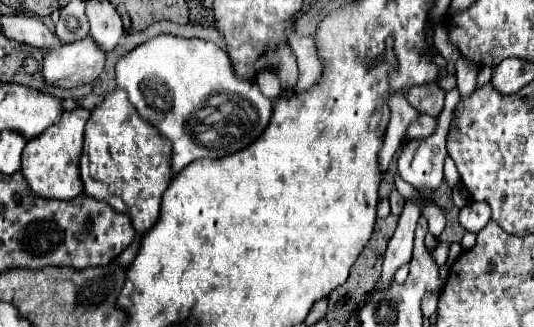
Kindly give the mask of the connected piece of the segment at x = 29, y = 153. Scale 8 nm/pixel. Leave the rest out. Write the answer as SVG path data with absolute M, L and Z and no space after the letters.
M73 109L65 111L65 117L53 125L53 129L47 129L47 133L41 133L41 137L33 137L33 141L27 141L23 149L23 165L21 173L25 175L31 191L45 199L61 199L69 201L83 193L83 181L79 173L79 159L83 153L83 129L89 119L91 111L87 109Z

